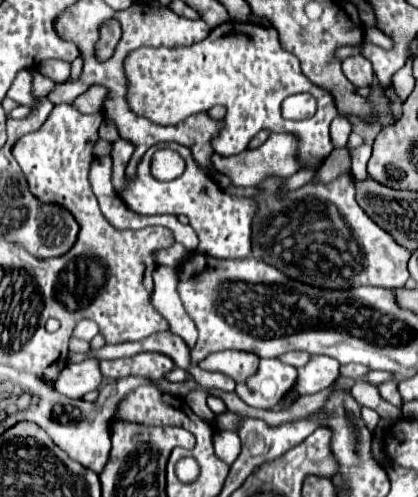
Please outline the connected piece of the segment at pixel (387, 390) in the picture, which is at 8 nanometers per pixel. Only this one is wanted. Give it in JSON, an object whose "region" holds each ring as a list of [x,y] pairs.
{"region":[[[386,381],[386,383],[382,383],[380,385],[380,395],[386,399],[386,401],[390,401],[392,405],[402,405],[402,397],[400,397],[400,393],[398,393],[398,389],[396,389],[396,381]]]}

